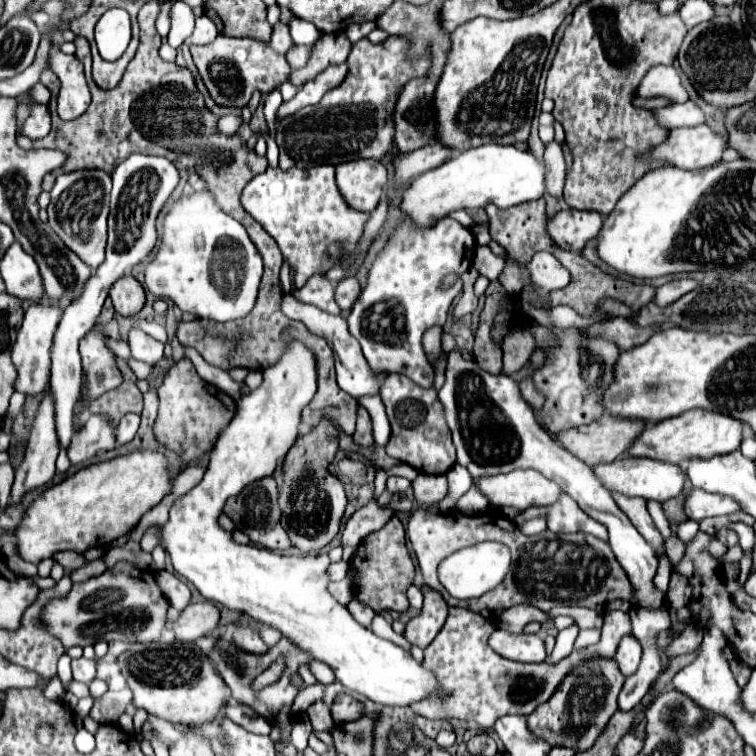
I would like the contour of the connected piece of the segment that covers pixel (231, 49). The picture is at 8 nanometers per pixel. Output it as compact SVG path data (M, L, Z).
M277 23L273 27L271 39L267 41L267 45L251 37L237 39L237 37L227 37L219 33L217 39L209 45L203 45L203 47L193 45L191 55L211 99L221 107L243 109L255 91L259 91L261 95L267 95L273 89L277 89L285 81L285 77L289 77L291 69L285 61L285 53L291 45L293 41L289 37L287 25Z

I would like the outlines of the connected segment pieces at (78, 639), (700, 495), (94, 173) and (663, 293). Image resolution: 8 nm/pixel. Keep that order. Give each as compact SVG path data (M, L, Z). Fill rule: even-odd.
M119 563L99 577L83 583L73 583L67 597L53 599L47 609L39 613L39 623L63 643L65 649L79 645L95 645L97 641L155 641L165 627L167 599L155 583L149 570L137 569L129 563Z
M695 489L693 495L689 497L689 501L685 503L685 513L693 521L701 521L705 517L731 515L731 513L739 513L739 511L743 511L743 509L737 499L733 499L729 495L721 495L721 493L707 493L701 489Z
M79 169L57 177L51 189L51 203L47 207L49 227L61 237L61 241L73 249L81 261L89 267L99 267L105 259L107 243L107 215L109 215L109 191L111 175L101 169Z
M675 279L675 281L669 281L665 285L661 285L655 293L655 303L661 303L661 305L669 305L673 301L677 301L681 295L693 291L699 283L695 279Z

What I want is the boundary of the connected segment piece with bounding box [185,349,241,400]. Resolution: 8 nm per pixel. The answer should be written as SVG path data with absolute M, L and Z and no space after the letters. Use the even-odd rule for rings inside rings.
M185 349L185 353L187 353L187 357L193 361L197 373L199 373L202 379L207 381L207 383L215 385L221 391L227 393L227 395L231 395L235 400L241 398L241 385L235 383L235 381L229 377L227 371L207 365L207 363L205 363L195 351L191 351L191 349Z

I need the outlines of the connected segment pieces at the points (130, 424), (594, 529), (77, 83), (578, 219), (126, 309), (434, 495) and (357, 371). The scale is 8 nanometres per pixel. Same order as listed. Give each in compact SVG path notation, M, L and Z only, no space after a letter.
M125 415L125 419L121 419L121 423L115 429L117 447L129 443L135 437L137 429L139 429L139 415Z
M561 495L561 499L557 503L553 503L551 507L531 507L527 511L523 511L515 523L521 525L525 519L531 519L531 517L537 517L537 515L545 515L547 517L547 527L553 531L553 533L591 533L599 539L607 539L607 529L593 521L579 505L575 499L571 499L569 495Z
M61 51L51 53L51 71L55 71L61 81L61 91L57 96L57 112L61 119L77 119L87 111L91 103L91 93L83 75L81 61L75 55L65 55Z
M565 209L549 219L549 235L561 249L581 251L589 241L597 239L603 217L597 211Z
M131 273L113 283L113 287L109 289L109 297L115 305L115 311L125 317L137 315L145 305L145 289L137 279L133 279Z
M419 475L415 481L413 481L413 493L415 493L415 499L423 505L427 503L439 503L447 497L449 493L449 487L447 487L447 477L445 475Z
M285 295L285 297L281 299L281 313L285 313L289 319L295 319L295 321L305 323L311 333L315 333L315 335L319 335L319 337L323 337L323 339L327 341L327 345L331 347L333 357L335 357L337 385L339 385L345 393L349 393L349 395L355 397L355 399L365 397L365 395L377 395L377 393L379 393L381 373L373 371L373 369L369 367L369 363L365 361L359 343L357 343L357 341L349 335L349 331L347 331L347 321L345 321L345 317L325 315L325 311L321 311L319 307L305 305L305 303L301 303L299 299L295 299L293 295Z

